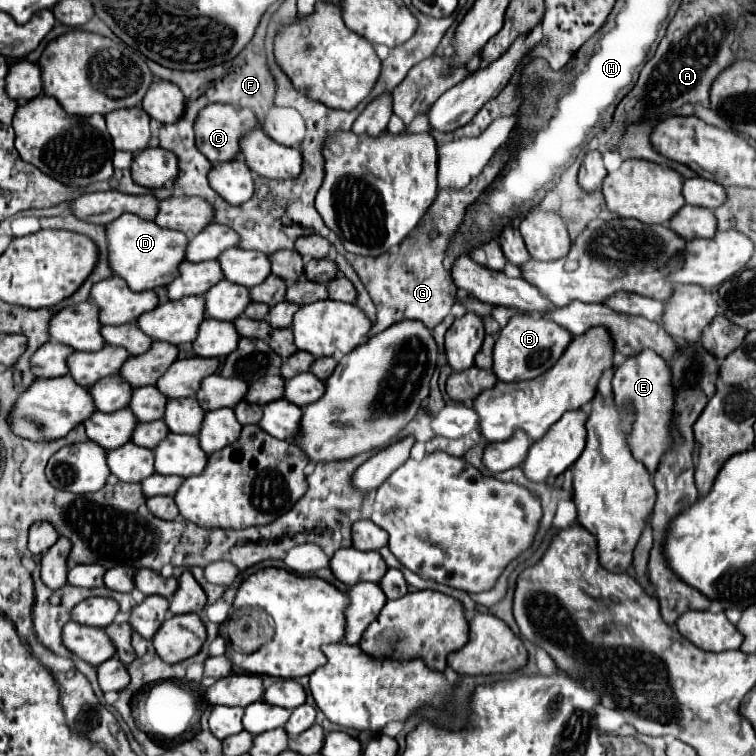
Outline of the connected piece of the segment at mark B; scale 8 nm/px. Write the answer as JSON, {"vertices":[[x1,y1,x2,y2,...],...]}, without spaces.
{"vertices":[[515,313,507,325,499,331,493,351,493,373,499,381,527,381,551,369,571,343,571,333,557,323,539,315]]}

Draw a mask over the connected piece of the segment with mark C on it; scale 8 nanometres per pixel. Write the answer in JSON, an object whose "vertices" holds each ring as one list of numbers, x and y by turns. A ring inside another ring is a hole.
{"vertices":[[211,103,199,111,193,123,195,145,213,165,217,165,221,161,233,159,239,153,239,139,245,133,249,133,253,127,257,127,257,117,253,111,233,107,233,105,223,105,223,103]]}

